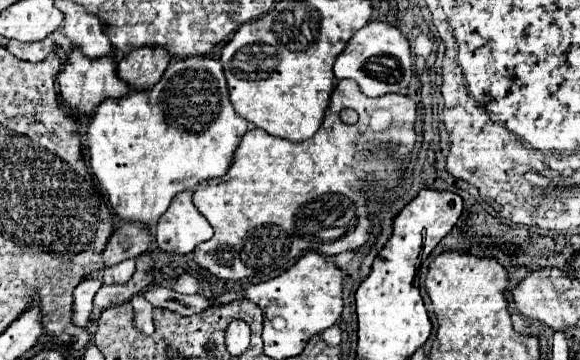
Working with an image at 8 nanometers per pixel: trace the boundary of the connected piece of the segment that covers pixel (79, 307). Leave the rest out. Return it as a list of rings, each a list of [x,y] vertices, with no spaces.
[[[86,277],[76,289],[74,289],[74,303],[72,303],[72,323],[86,329],[92,313],[92,299],[94,293],[100,289],[100,281],[94,277]]]

